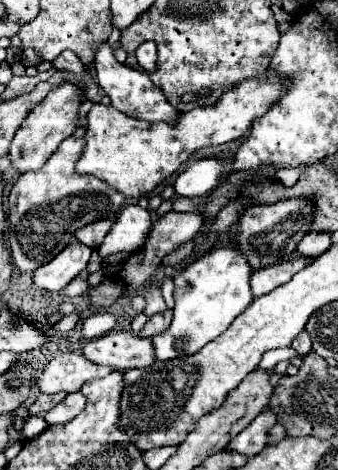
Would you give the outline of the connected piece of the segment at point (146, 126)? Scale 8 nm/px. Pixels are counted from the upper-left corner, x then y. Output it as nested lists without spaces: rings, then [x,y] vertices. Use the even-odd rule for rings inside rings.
[[[267,72],[263,76],[253,76],[251,80],[243,80],[235,84],[231,92],[223,94],[215,104],[207,108],[195,108],[191,112],[179,114],[179,124],[163,124],[163,122],[143,122],[135,118],[127,118],[113,106],[105,106],[95,102],[87,114],[85,126],[85,148],[75,168],[81,174],[97,176],[107,182],[117,192],[139,198],[141,194],[151,192],[159,182],[179,170],[179,166],[199,148],[225,144],[241,138],[255,118],[263,116],[267,108],[279,100],[279,92],[287,88],[287,80],[271,80]]]

